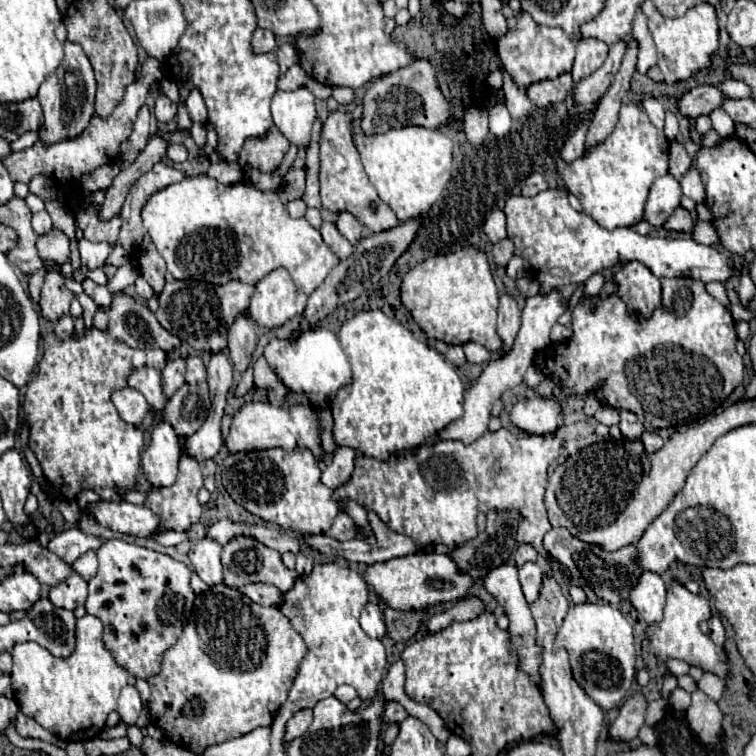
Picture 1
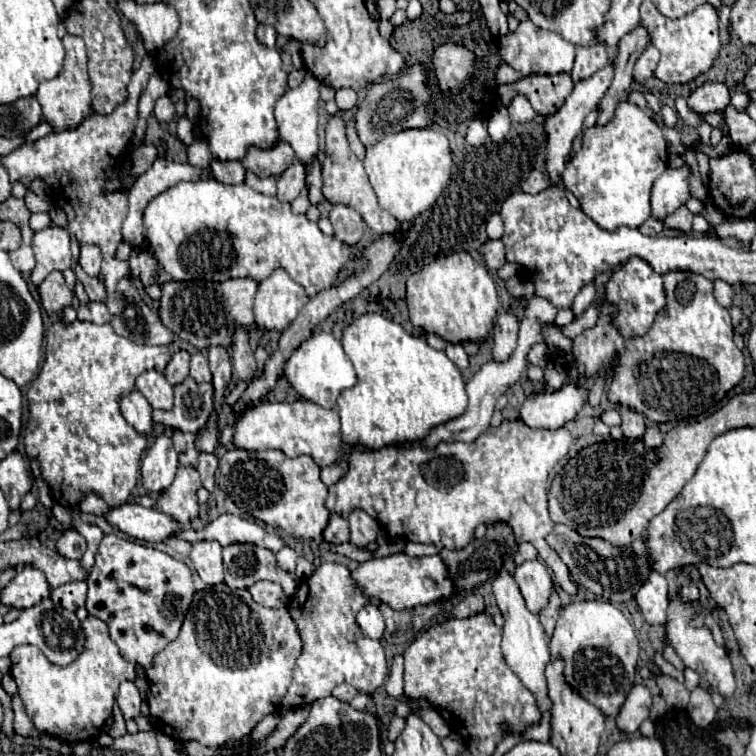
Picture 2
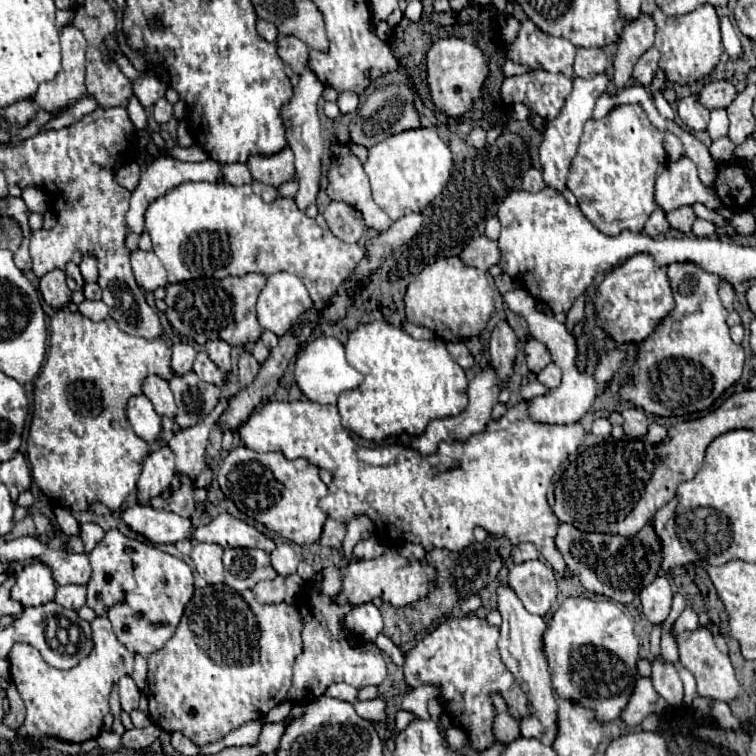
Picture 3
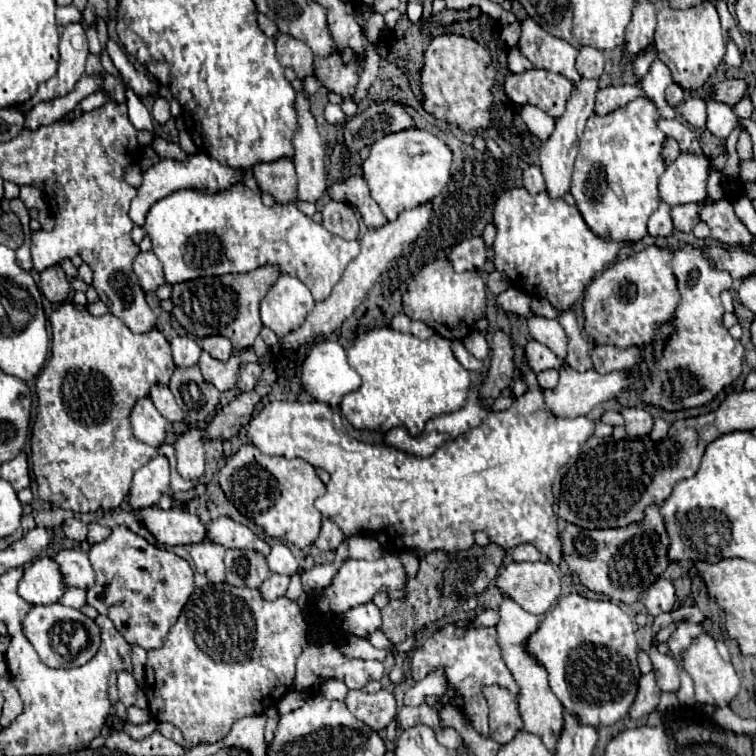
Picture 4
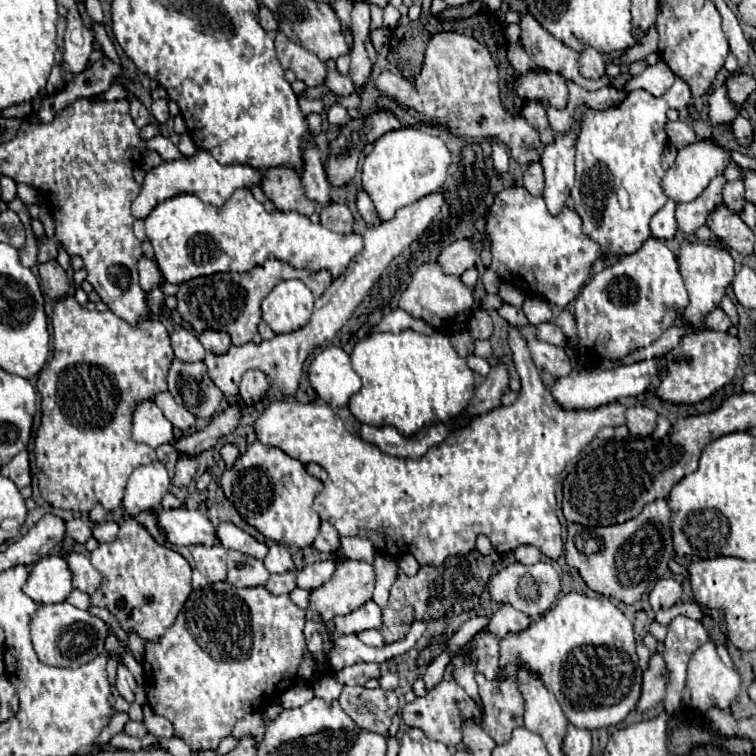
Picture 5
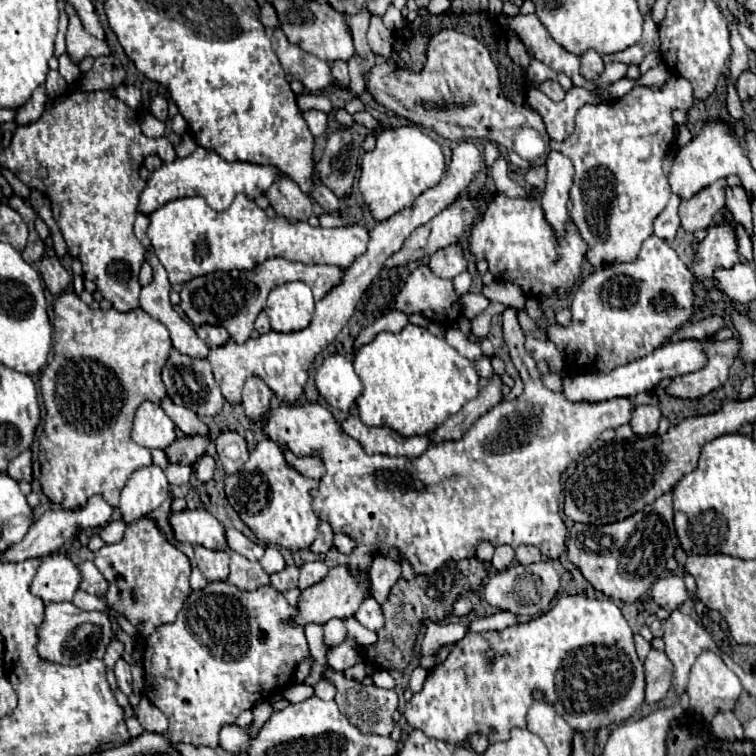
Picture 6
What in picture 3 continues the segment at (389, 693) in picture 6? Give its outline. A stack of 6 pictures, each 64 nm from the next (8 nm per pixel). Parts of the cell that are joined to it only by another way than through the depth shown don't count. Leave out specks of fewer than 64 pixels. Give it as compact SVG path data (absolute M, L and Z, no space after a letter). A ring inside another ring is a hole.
M376 696L372 700L354 700L352 702L356 714L368 722L386 722L388 718L388 702L382 696Z

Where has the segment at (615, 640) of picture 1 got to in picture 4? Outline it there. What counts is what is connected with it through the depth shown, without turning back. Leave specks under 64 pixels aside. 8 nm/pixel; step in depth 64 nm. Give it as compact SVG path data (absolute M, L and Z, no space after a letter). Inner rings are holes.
M568 594L558 600L526 642L528 654L546 668L552 692L564 710L578 716L582 726L612 726L622 720L636 694L640 668L636 662L634 624L628 614L610 600L590 600Z

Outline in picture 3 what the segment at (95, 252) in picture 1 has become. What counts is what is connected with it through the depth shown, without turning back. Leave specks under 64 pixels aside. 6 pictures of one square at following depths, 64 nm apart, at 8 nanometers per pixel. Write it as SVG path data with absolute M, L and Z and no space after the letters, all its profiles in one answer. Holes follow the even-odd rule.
M84 256L80 262L80 272L84 282L96 282L98 280L98 268L96 268L96 260L92 256Z

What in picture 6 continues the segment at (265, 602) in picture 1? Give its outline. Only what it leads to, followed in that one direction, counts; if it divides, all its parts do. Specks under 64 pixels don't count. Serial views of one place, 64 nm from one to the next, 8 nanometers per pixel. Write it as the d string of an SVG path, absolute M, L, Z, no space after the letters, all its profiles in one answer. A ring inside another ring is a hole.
M286 564L284 570L270 574L270 580L272 580L272 586L274 586L278 592L292 590L292 588L298 586L298 566Z

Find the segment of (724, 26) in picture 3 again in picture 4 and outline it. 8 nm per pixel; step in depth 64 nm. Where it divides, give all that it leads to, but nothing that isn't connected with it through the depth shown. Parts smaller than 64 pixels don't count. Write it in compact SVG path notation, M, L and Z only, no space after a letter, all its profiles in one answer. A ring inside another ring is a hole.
M728 39L726 41L726 52L724 55L724 62L728 63L730 66L740 66L742 63L741 52L738 50L737 46Z

